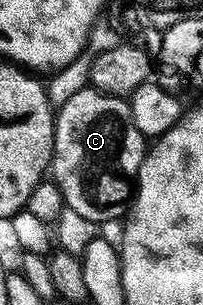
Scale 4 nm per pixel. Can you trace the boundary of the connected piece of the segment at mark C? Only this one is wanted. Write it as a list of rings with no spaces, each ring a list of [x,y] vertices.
[[[88,85],[80,93],[68,97],[68,101],[64,101],[64,105],[57,108],[54,120],[54,156],[50,158],[48,171],[69,210],[80,213],[80,217],[88,217],[88,221],[105,225],[113,219],[121,220],[127,214],[136,190],[138,170],[147,150],[147,136],[142,135],[140,129],[136,129],[129,102],[116,95],[95,91]]]

